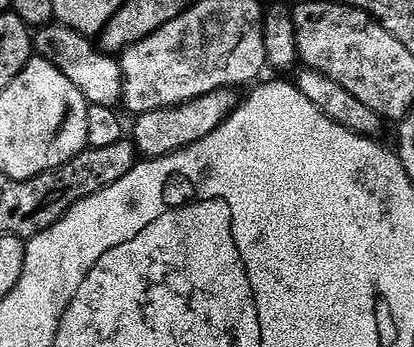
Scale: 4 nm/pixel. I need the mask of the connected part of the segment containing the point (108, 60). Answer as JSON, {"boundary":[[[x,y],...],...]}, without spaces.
{"boundary":[[[52,22],[34,33],[33,52],[38,59],[57,66],[57,70],[61,70],[61,74],[65,74],[77,90],[81,90],[88,105],[120,107],[123,99],[123,65],[114,55],[96,47],[88,37],[66,28],[64,24]]]}

